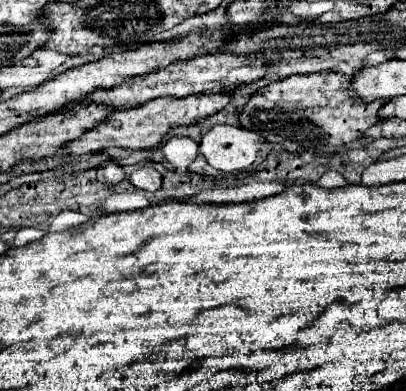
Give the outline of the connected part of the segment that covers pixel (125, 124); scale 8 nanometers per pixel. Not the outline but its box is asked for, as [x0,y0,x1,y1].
[64,91,230,155]

